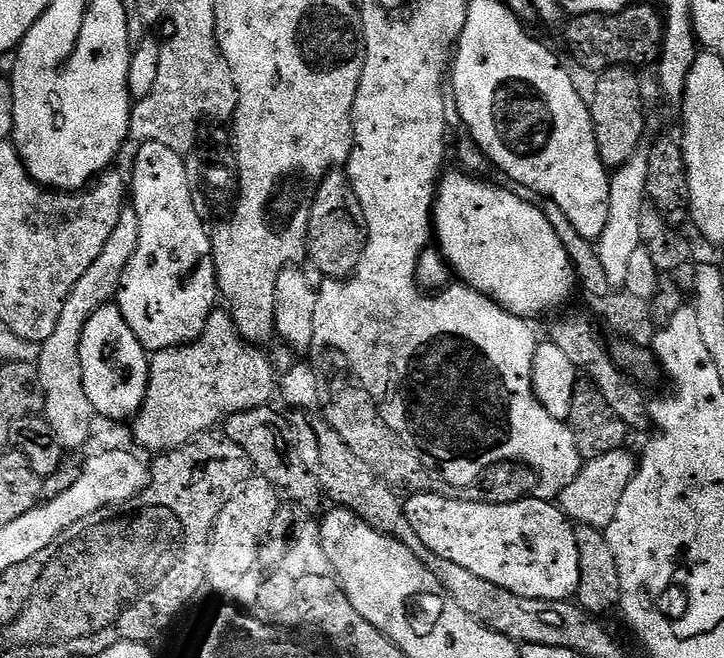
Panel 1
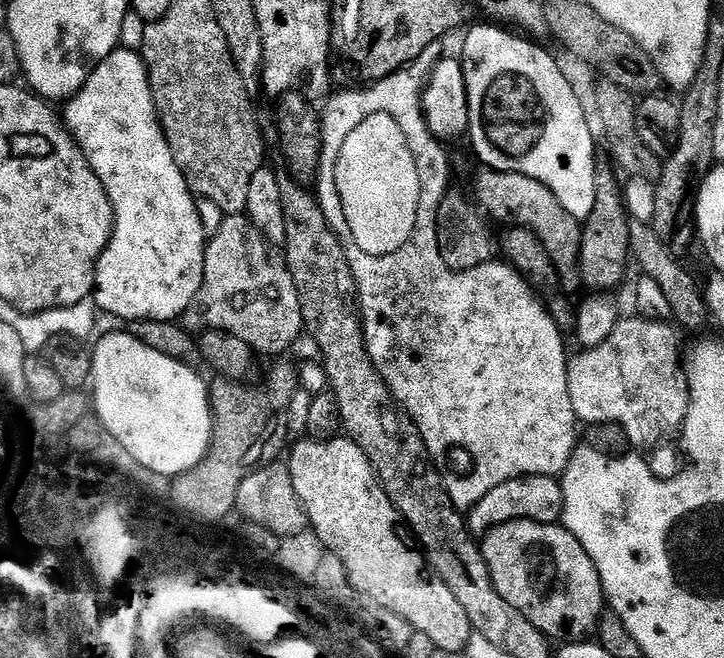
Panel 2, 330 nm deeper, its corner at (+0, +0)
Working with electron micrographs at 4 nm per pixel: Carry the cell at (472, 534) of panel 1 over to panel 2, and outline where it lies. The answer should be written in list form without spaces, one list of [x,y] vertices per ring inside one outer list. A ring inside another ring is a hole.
[[[533,520],[506,522],[484,535],[482,547],[490,578],[498,594],[502,594],[502,598],[506,598],[514,610],[526,614],[526,618],[530,618],[533,626],[549,641],[584,642],[595,633],[600,615],[606,611],[602,582],[594,562],[590,562],[590,554],[582,550],[578,538],[574,538],[574,534],[570,534],[567,528],[560,524],[539,524]]]

